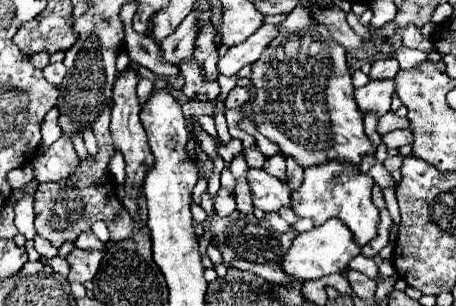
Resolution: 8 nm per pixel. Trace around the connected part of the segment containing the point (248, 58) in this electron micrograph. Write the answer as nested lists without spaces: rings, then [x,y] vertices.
[[[265,23],[261,29],[257,29],[247,41],[243,41],[241,45],[233,45],[229,47],[229,51],[219,57],[219,73],[223,75],[235,75],[241,67],[255,63],[257,57],[261,57],[263,49],[267,49],[267,45],[273,41],[273,37],[277,37],[279,27]]]

